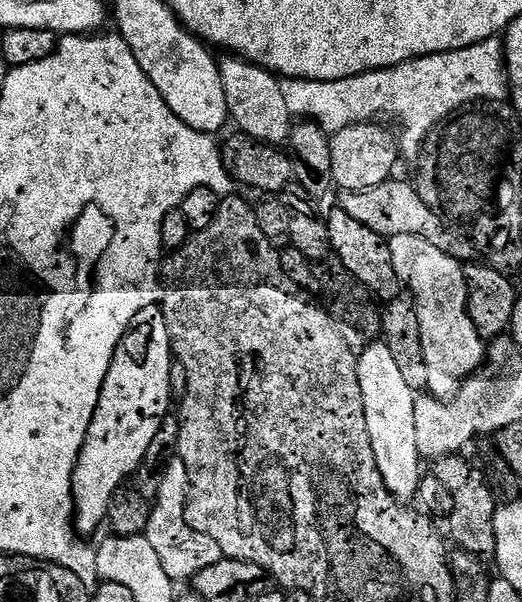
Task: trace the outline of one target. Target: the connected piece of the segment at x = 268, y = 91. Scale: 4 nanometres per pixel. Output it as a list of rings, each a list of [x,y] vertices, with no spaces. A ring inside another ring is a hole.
[[[235,54],[225,55],[225,60],[219,61],[220,73],[222,74],[222,90],[226,90],[226,106],[231,123],[237,124],[239,131],[246,136],[253,136],[263,144],[283,145],[292,134],[294,117],[292,108],[286,106],[286,98],[282,95],[282,83],[273,73],[268,72],[249,60],[241,60]]]

